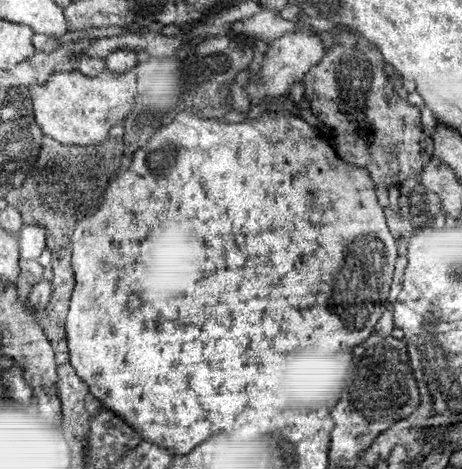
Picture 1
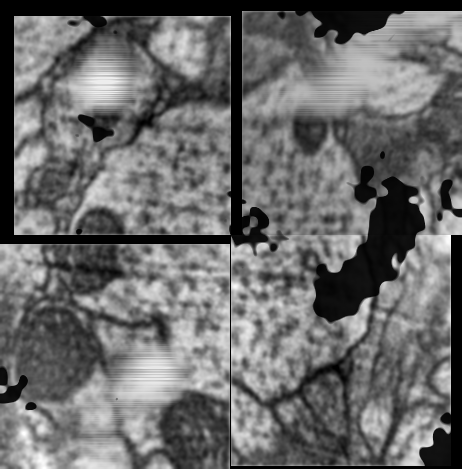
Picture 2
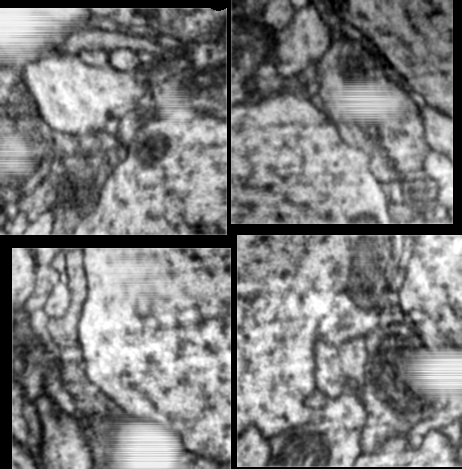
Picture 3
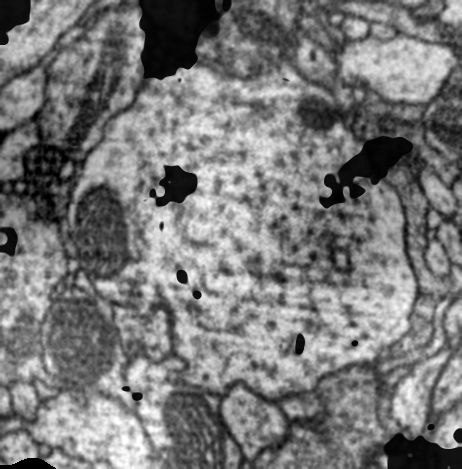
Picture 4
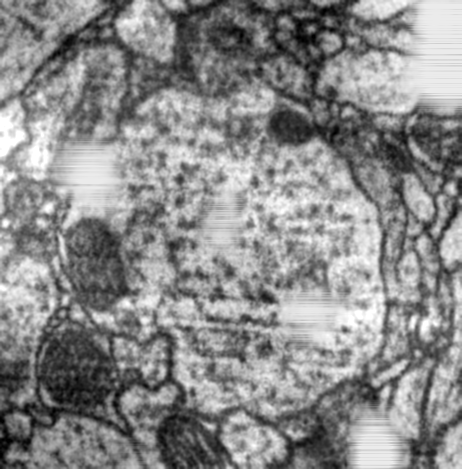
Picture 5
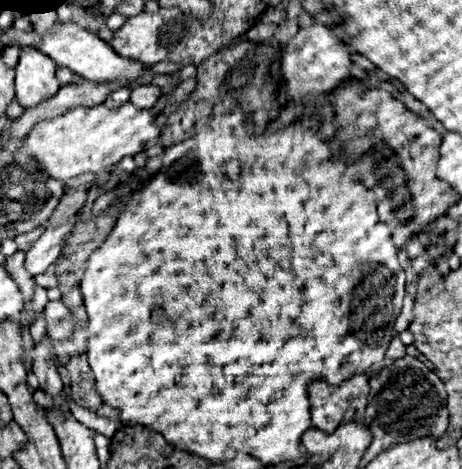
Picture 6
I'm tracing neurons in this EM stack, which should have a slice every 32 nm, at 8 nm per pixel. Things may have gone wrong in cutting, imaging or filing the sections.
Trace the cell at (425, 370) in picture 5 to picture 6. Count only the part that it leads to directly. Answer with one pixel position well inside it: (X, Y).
(78, 444)

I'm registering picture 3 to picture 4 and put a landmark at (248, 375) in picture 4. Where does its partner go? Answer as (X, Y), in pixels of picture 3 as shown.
(242, 417)

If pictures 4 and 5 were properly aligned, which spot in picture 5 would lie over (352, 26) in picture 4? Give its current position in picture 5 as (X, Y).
(325, 39)

